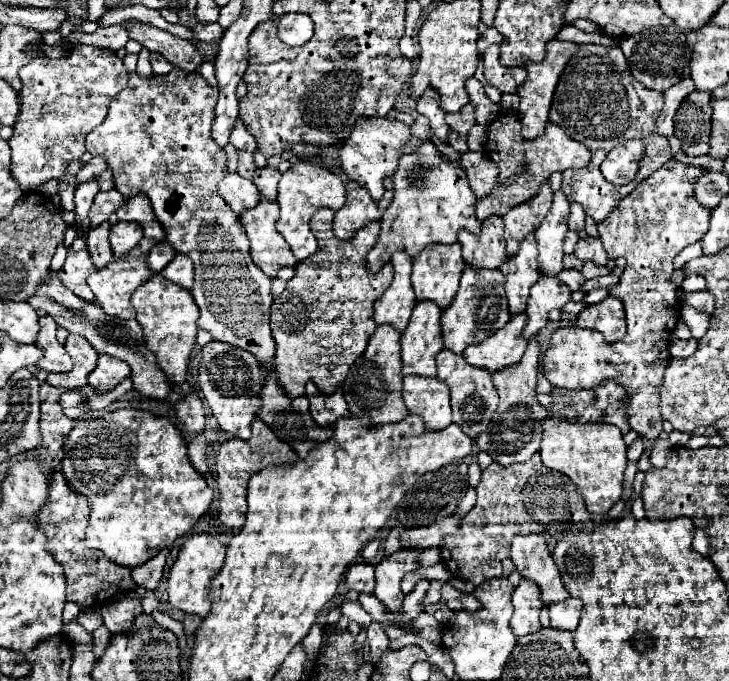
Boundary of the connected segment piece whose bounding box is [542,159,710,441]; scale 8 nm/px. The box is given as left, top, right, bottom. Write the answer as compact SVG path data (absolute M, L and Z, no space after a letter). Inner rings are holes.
M670 159L664 163L658 171L654 171L648 179L640 181L638 187L626 195L620 205L616 207L614 215L608 215L602 223L598 223L600 231L600 241L610 257L626 257L626 269L622 273L622 283L618 287L610 287L610 295L618 297L624 307L626 307L626 321L628 321L628 333L622 341L608 343L600 332L582 329L580 327L560 327L554 331L550 337L548 349L544 351L542 357L542 367L546 379L554 387L564 387L564 389L588 389L596 387L602 379L614 379L620 383L626 393L628 393L628 423L630 427L642 435L644 439L658 439L662 433L662 417L660 417L660 379L664 375L664 369L668 367L670 361L670 351L668 343L674 333L674 327L680 319L680 297L678 297L678 285L672 283L672 273L674 273L674 257L690 243L696 243L702 239L702 235L708 231L708 215L710 211L700 205L694 199L694 181L704 173L706 167L696 167L696 165L686 165L676 159Z

